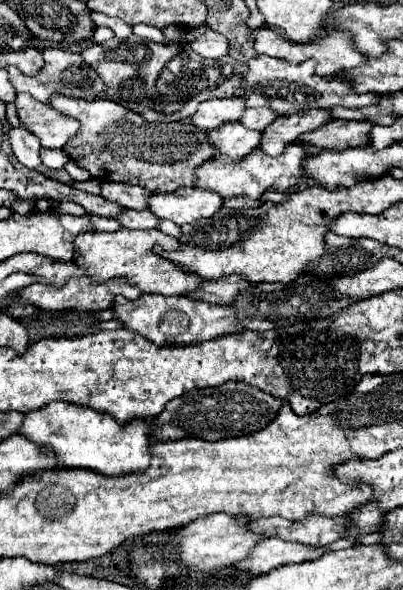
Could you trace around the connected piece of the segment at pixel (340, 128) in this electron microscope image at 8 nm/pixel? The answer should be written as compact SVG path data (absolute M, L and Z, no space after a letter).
M329 121L329 125L321 125L321 129L309 131L299 137L301 143L313 145L319 149L343 151L349 147L365 147L369 145L367 135L373 123L369 121Z

